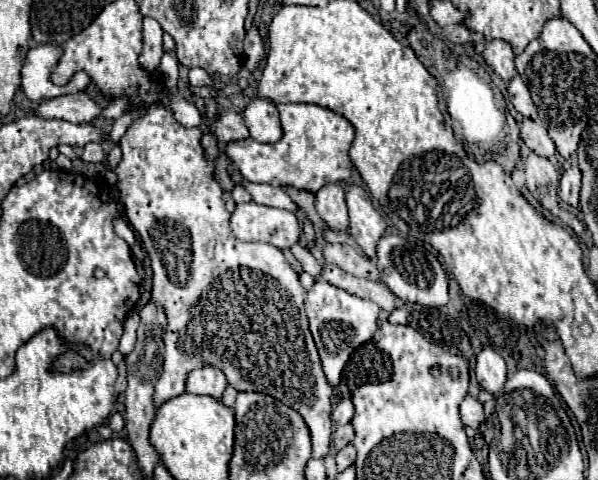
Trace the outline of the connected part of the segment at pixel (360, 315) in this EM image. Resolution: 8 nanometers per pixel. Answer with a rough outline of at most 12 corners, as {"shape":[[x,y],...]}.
{"shape":[[321,278],[305,296],[329,384],[373,338],[381,308]]}

